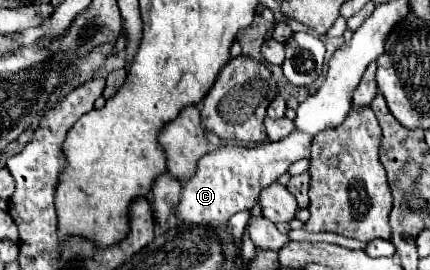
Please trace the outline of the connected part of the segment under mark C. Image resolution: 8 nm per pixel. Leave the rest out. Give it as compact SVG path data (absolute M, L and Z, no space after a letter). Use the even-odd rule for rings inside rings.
M290 133L278 143L260 143L256 147L242 145L222 145L216 151L206 153L190 177L182 185L182 197L176 207L176 217L188 225L208 225L208 217L216 217L218 223L228 221L238 211L252 211L256 205L256 195L262 187L272 185L280 175L288 173L288 167L308 157L312 139L308 135Z

